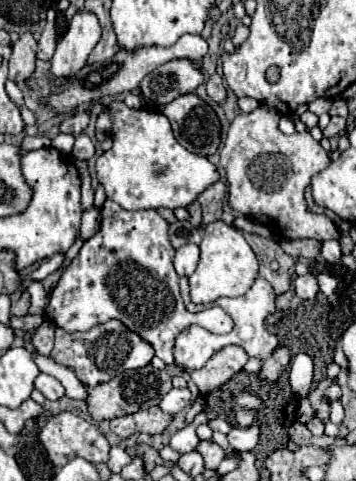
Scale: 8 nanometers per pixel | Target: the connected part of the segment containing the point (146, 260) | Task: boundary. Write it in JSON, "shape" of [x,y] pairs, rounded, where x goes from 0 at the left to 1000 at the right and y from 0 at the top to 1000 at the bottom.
{"shape":[[[298,416],[287,428],[281,478],[236,503],[225,528],[202,541],[140,611],[140,632],[129,640],[135,665],[174,678],[185,690],[236,690],[326,661],[421,711],[444,744],[466,757],[489,757],[489,707],[534,674],[615,696],[640,694],[657,678],[652,661],[618,636],[551,653],[517,640],[500,603],[500,570],[483,553],[489,516],[528,503],[562,507],[562,499],[562,482],[534,462],[472,466],[438,437],[360,441],[337,424]]]}

